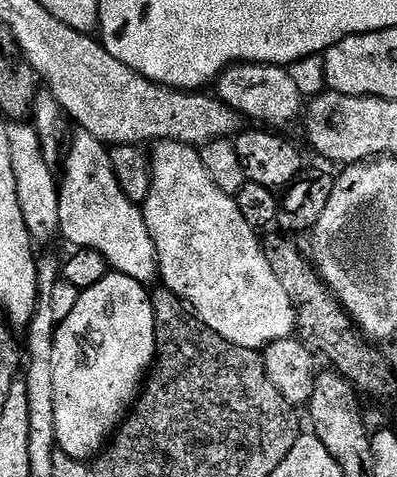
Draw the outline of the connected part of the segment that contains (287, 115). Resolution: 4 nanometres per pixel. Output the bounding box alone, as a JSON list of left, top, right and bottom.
[215,63,305,128]

